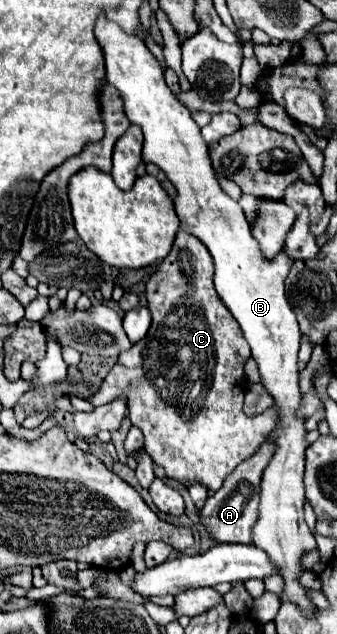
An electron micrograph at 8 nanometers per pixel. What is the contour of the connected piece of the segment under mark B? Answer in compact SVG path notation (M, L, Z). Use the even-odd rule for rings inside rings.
M99 16L95 36L105 54L107 82L121 92L127 118L133 124L139 124L143 130L145 142L141 158L145 164L153 162L167 174L167 178L171 178L171 184L177 190L175 212L181 220L181 228L197 236L207 246L215 264L215 290L233 318L239 322L243 336L249 342L251 358L257 362L261 384L273 398L273 408L279 414L279 424L267 434L267 440L275 444L275 454L261 476L259 510L251 528L251 536L253 544L267 554L269 562L277 568L277 574L285 580L281 602L297 604L301 614L311 618L319 608L311 602L307 588L299 582L303 572L303 554L317 548L315 538L311 536L303 518L303 466L305 450L309 444L305 438L307 418L299 416L299 406L303 400L297 366L301 332L283 290L283 282L293 260L285 254L277 254L275 258L265 258L261 254L259 242L251 234L243 208L221 190L215 178L207 142L203 140L199 126L191 118L189 110L179 104L175 94L165 84L163 70L155 56L147 50L145 42L135 34L125 34L105 16Z

